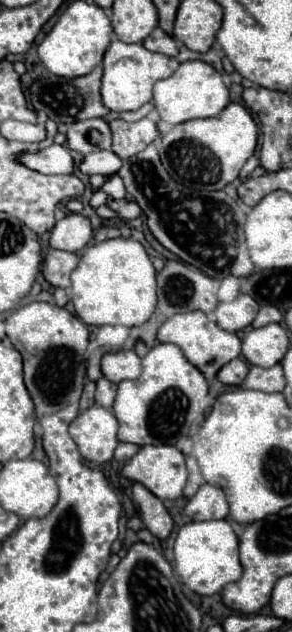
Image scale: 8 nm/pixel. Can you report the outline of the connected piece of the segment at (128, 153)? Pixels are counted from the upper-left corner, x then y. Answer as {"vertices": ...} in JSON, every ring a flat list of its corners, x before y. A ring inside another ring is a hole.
{"vertices":[[115,119,109,123,113,131,113,151,121,157,133,157,135,153,143,151,147,145,161,137,161,131,155,121,141,119,135,123,127,123,123,119]]}

